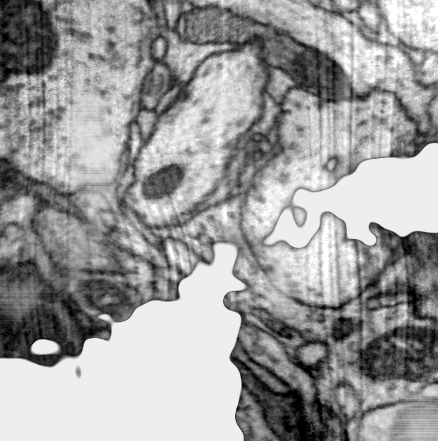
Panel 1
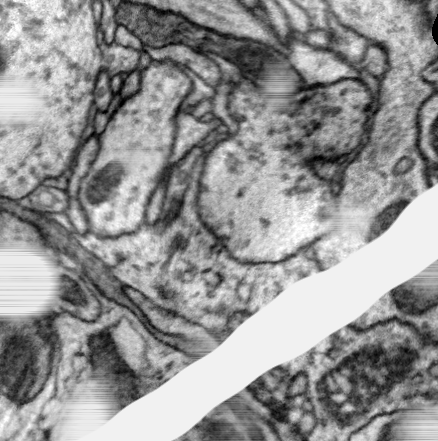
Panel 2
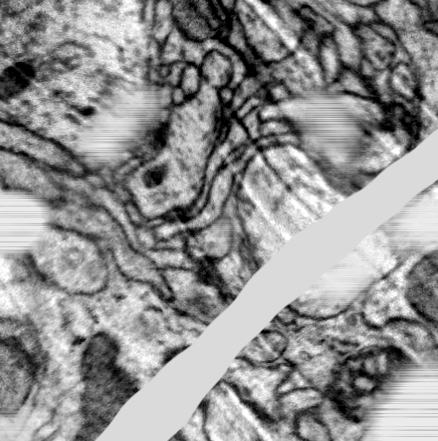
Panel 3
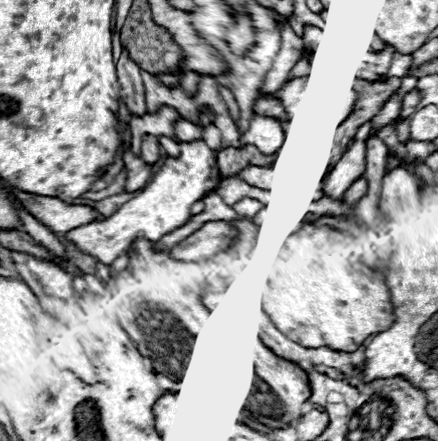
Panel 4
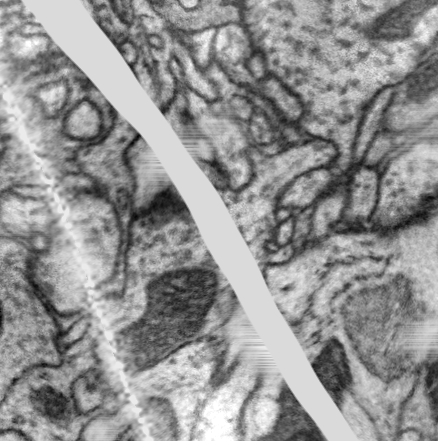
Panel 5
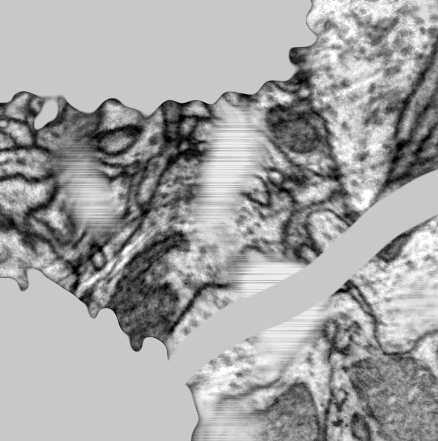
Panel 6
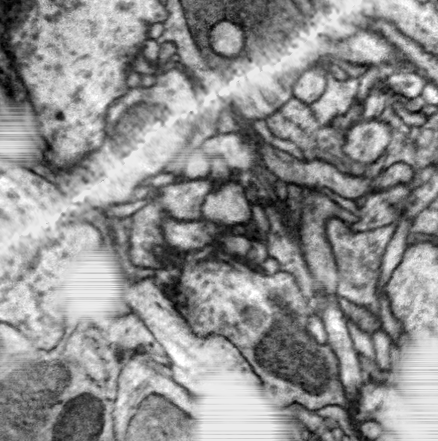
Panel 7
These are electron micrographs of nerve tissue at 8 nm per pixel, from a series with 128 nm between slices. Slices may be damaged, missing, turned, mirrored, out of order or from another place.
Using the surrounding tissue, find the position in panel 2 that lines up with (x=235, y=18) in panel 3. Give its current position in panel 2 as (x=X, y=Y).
(x=176, y=30)

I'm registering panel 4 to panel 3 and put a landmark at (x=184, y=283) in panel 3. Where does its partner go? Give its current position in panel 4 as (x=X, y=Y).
(x=150, y=328)

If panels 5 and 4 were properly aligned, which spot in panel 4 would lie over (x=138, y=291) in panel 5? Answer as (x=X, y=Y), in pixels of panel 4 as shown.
(x=202, y=308)

